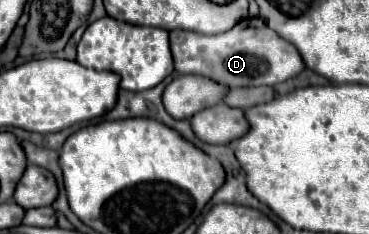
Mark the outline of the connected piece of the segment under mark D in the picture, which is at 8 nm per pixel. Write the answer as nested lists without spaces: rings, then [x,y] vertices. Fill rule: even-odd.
[[[261,17],[243,19],[231,31],[219,35],[203,35],[193,31],[175,29],[171,31],[171,53],[175,59],[175,73],[185,75],[203,75],[227,87],[257,87],[257,85],[277,85],[305,69],[305,63],[297,47],[275,31],[271,31]],[[269,67],[269,69],[267,69]]]

